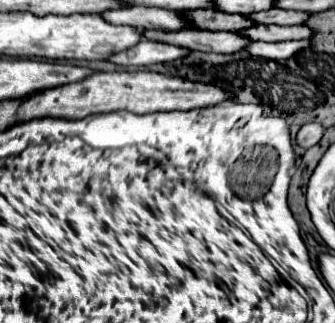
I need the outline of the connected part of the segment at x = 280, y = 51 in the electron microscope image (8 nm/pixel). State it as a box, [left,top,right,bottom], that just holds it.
[249,41,309,59]

